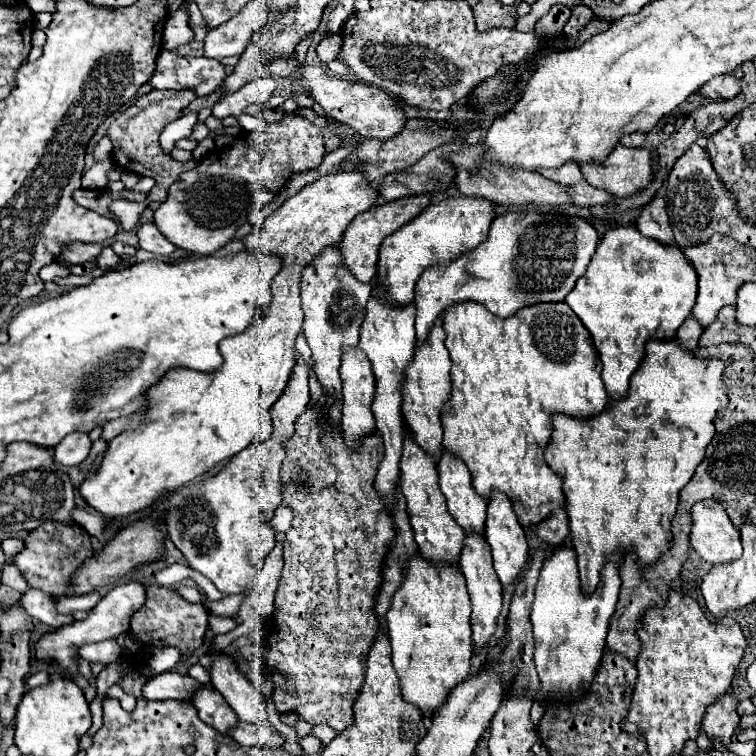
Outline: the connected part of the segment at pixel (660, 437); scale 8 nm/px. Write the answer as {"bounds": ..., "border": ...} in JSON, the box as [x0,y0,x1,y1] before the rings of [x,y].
{"bounds":[546,340,728,596],"border":[[[650,340],[646,344],[646,358],[644,358],[642,366],[630,378],[630,392],[628,392],[626,398],[610,402],[608,408],[604,408],[604,412],[600,416],[594,416],[592,420],[576,420],[576,418],[570,418],[570,416],[556,416],[552,440],[546,448],[546,464],[562,478],[562,490],[564,490],[564,496],[566,496],[566,514],[570,518],[570,544],[572,544],[572,548],[576,548],[576,554],[578,554],[580,586],[582,586],[582,592],[586,596],[590,596],[598,588],[600,572],[602,572],[604,564],[608,562],[610,554],[614,554],[614,550],[618,550],[622,554],[626,554],[626,550],[634,550],[642,566],[658,562],[670,550],[670,546],[672,546],[672,520],[674,520],[676,510],[678,510],[680,490],[690,482],[690,478],[694,476],[696,466],[704,460],[706,446],[710,444],[712,436],[716,434],[714,418],[716,418],[718,410],[722,410],[728,404],[728,396],[726,396],[724,386],[720,382],[722,372],[724,372],[724,364],[720,360],[702,360],[702,358],[694,356],[694,352],[684,350],[682,346],[678,346],[676,340],[670,340],[670,342]]]}

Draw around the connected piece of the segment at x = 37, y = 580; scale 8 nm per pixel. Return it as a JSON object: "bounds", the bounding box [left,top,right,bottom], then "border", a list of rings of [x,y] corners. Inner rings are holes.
{"bounds":[14,520,94,598],"border":[[[50,520],[38,526],[36,530],[28,532],[28,536],[24,538],[24,550],[16,554],[14,562],[32,588],[48,592],[50,596],[56,598],[56,596],[66,594],[68,588],[72,588],[72,576],[92,556],[94,552],[92,552],[90,534],[82,526],[74,522],[66,524],[66,522]]]}

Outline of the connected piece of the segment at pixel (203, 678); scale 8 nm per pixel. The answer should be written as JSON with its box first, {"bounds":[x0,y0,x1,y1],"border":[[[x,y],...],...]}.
{"bounds":[187,663,210,684],"border":[[[199,663],[191,664],[188,669],[187,673],[192,678],[196,679],[200,683],[209,684],[210,683],[210,672],[207,671],[203,666]]]}

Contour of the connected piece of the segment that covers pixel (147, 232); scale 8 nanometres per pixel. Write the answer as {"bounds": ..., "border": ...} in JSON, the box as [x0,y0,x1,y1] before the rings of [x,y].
{"bounds":[138,224,176,256],"border":[[[142,224],[138,228],[138,240],[140,240],[140,248],[156,254],[156,256],[170,256],[174,254],[176,246],[170,244],[154,224]]]}

